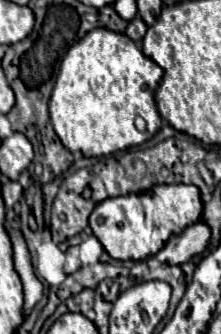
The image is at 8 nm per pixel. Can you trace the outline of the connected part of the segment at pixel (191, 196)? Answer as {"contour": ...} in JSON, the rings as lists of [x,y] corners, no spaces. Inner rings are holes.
{"contour":[[[159,184],[147,192],[107,198],[95,206],[89,226],[105,252],[115,260],[145,260],[159,252],[171,234],[179,234],[201,218],[199,188],[187,184]]]}

